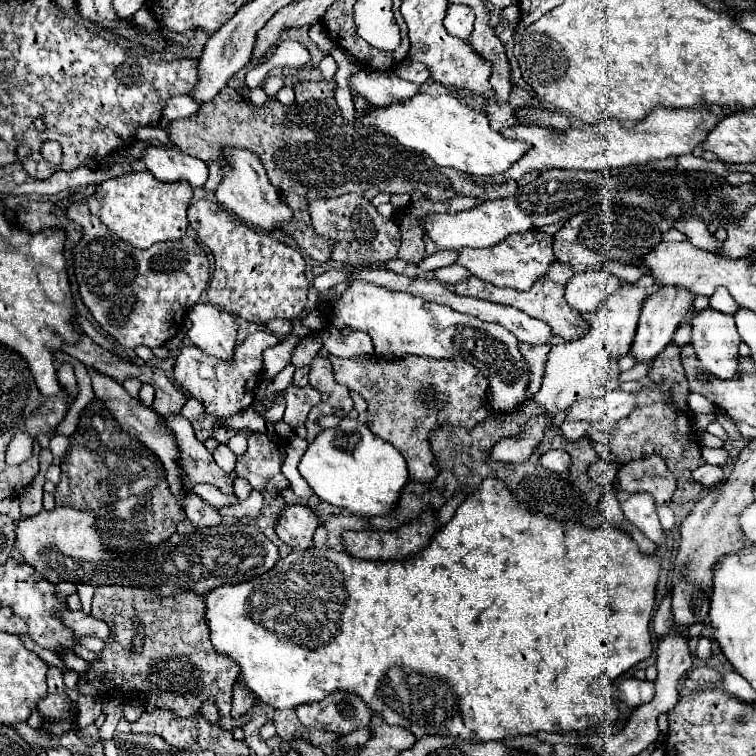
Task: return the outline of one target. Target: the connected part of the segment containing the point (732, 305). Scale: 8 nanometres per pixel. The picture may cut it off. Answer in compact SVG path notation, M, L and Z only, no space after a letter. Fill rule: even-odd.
M716 290L716 294L712 296L712 302L716 302L716 310L724 314L736 314L740 310L740 306L734 302L728 290Z

